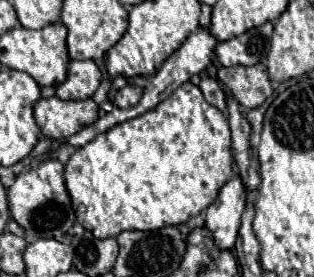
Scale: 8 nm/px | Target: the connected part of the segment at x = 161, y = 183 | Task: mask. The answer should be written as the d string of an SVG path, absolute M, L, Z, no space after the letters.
M183 83L153 111L115 125L69 157L65 165L65 187L73 201L77 223L99 239L117 237L127 229L155 231L181 225L205 211L215 201L225 181L233 177L233 153L229 149L231 131L227 117L203 99L197 85Z

